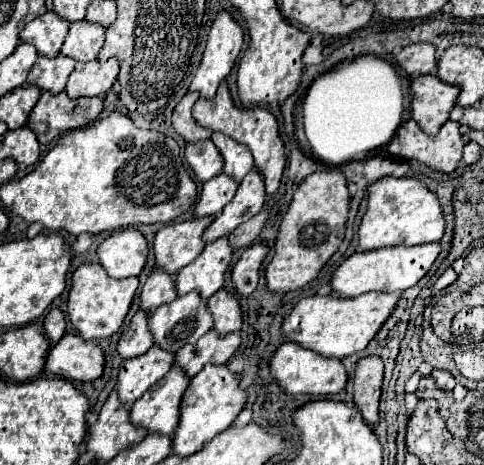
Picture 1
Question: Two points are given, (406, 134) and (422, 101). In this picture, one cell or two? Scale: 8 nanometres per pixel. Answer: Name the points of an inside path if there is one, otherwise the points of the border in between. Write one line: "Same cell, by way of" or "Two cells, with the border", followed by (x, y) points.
Two cells, with the border (412, 118), (427, 135), (432, 136), (437, 135), (441, 127), (450, 120)

